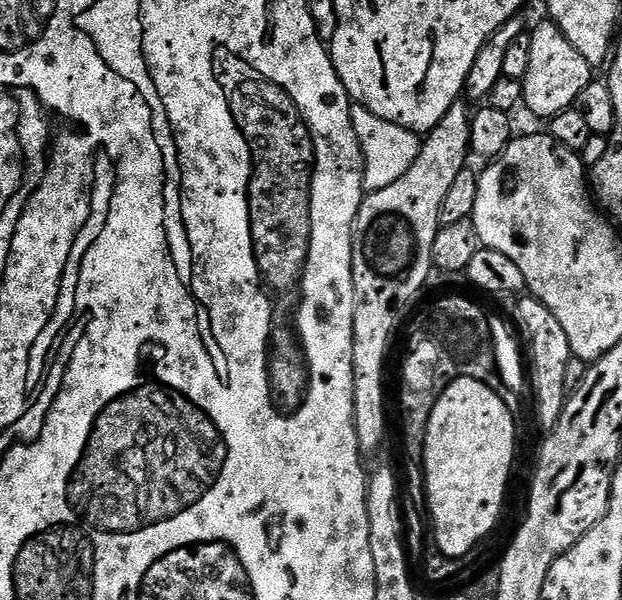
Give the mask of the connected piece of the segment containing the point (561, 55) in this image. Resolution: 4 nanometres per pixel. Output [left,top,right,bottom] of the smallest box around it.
[522,18,594,118]

